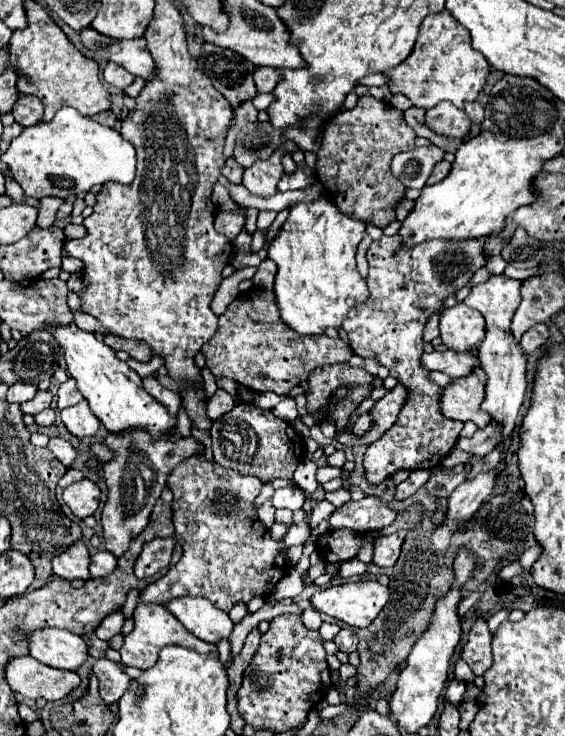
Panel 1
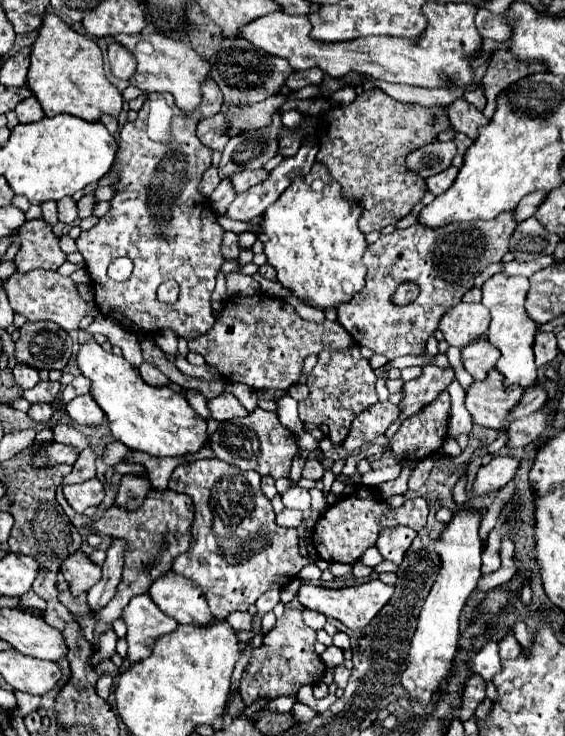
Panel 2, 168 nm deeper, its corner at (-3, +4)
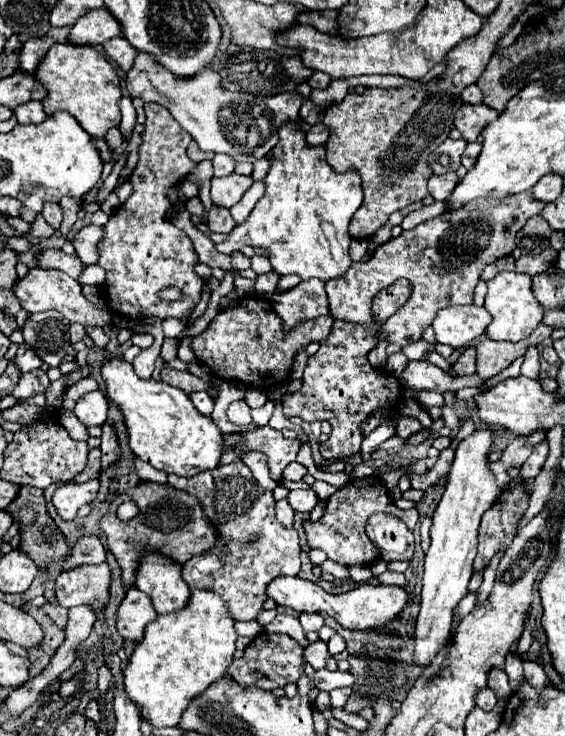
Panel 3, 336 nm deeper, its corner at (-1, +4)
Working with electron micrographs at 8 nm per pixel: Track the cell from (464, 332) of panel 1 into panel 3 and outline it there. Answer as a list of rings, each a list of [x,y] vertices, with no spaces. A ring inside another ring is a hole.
[[[477,305],[445,307],[437,313],[433,321],[433,329],[439,343],[459,349],[473,345],[485,333],[489,323],[491,323],[491,315],[485,307],[477,307]]]

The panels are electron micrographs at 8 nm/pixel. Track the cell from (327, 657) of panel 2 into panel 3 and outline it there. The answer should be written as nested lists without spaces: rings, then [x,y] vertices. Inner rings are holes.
[[[317,641],[317,643],[311,643],[309,647],[305,647],[305,659],[307,659],[307,663],[313,669],[325,667],[329,657],[331,655],[329,655],[329,649],[327,649],[327,643],[325,641]]]

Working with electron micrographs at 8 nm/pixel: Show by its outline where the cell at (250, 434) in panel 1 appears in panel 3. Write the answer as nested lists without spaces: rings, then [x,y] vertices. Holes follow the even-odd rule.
[[[269,425],[245,433],[229,433],[223,437],[223,441],[225,451],[235,453],[239,459],[249,451],[261,451],[267,457],[269,473],[275,481],[283,477],[285,467],[295,461],[295,455],[299,451],[297,439],[285,439],[281,431],[275,431]]]

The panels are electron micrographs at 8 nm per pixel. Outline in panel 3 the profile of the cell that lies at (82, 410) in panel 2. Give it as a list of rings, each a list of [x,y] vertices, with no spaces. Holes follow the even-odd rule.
[[[91,391],[87,395],[83,395],[73,413],[77,415],[77,419],[85,425],[85,427],[93,427],[93,425],[103,425],[105,419],[107,419],[107,409],[109,409],[109,403],[107,403],[107,397],[103,391]]]

